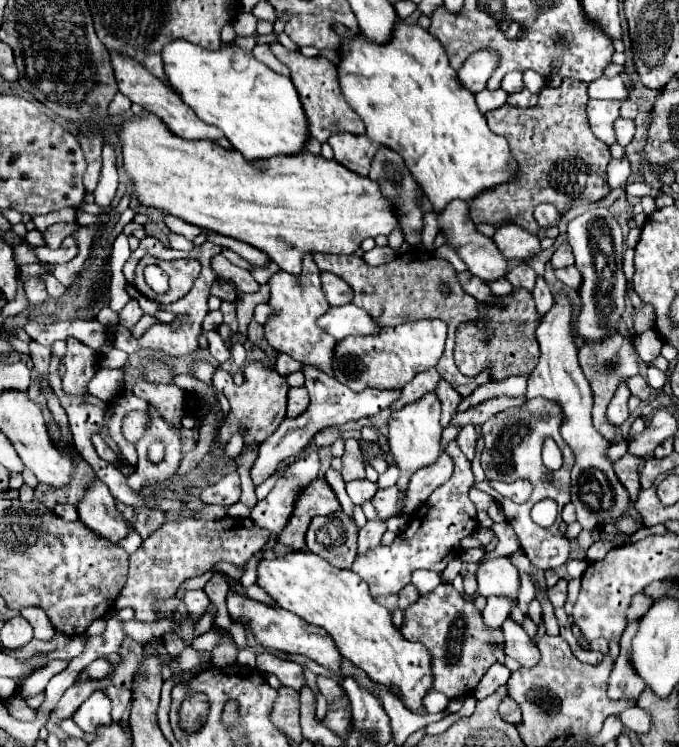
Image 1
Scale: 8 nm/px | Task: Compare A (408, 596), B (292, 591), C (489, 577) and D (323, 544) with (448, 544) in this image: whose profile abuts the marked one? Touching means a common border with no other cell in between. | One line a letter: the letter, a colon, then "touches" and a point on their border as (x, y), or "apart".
A: touches (403, 587)
B: touches (366, 583)
C: apart
D: touches (353, 562)

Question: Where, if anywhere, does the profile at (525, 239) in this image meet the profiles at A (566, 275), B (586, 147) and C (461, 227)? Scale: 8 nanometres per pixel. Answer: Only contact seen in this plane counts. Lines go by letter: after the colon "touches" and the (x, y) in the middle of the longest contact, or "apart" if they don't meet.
A: apart
B: touches (525, 228)
C: touches (499, 250)

